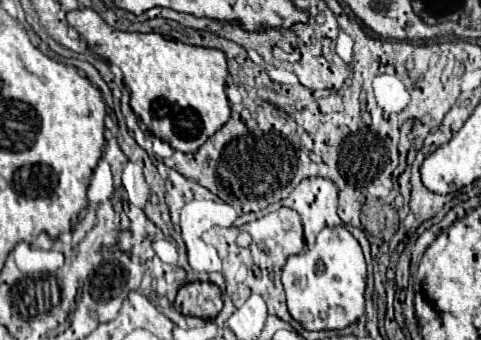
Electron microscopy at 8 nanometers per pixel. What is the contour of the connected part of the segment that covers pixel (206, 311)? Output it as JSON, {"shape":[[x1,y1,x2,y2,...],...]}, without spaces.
{"shape":[[187,283,177,293,177,303,183,315,201,317,211,321,217,317,223,307,221,289,213,283]]}

